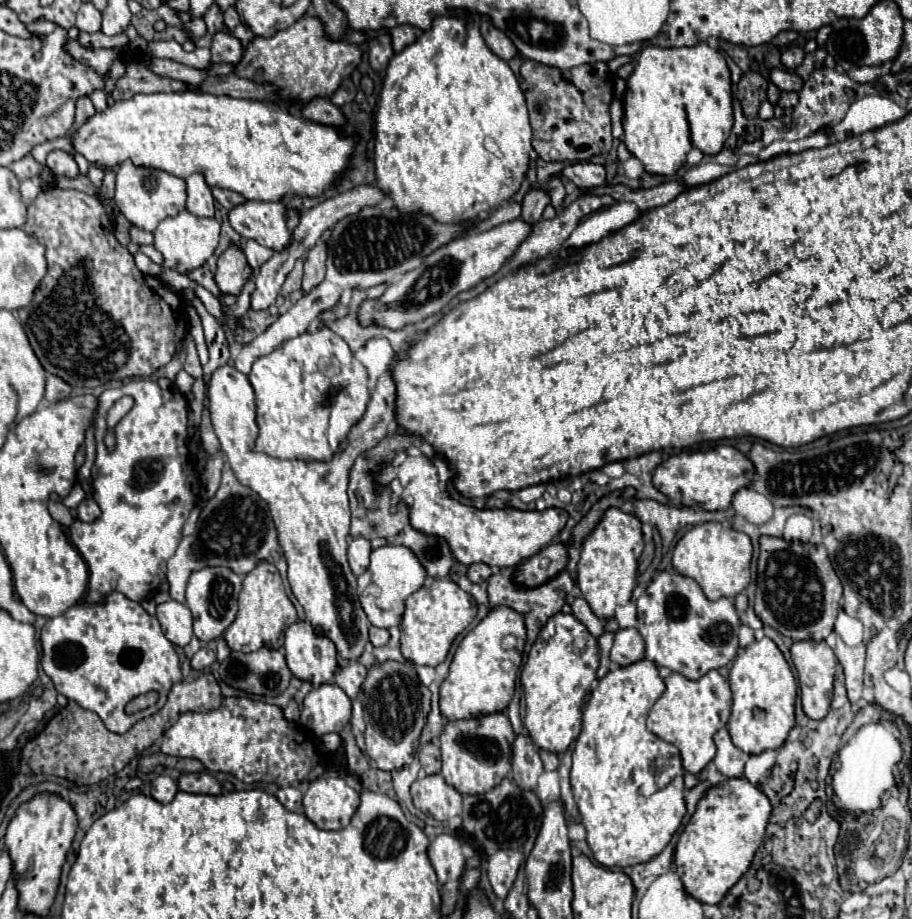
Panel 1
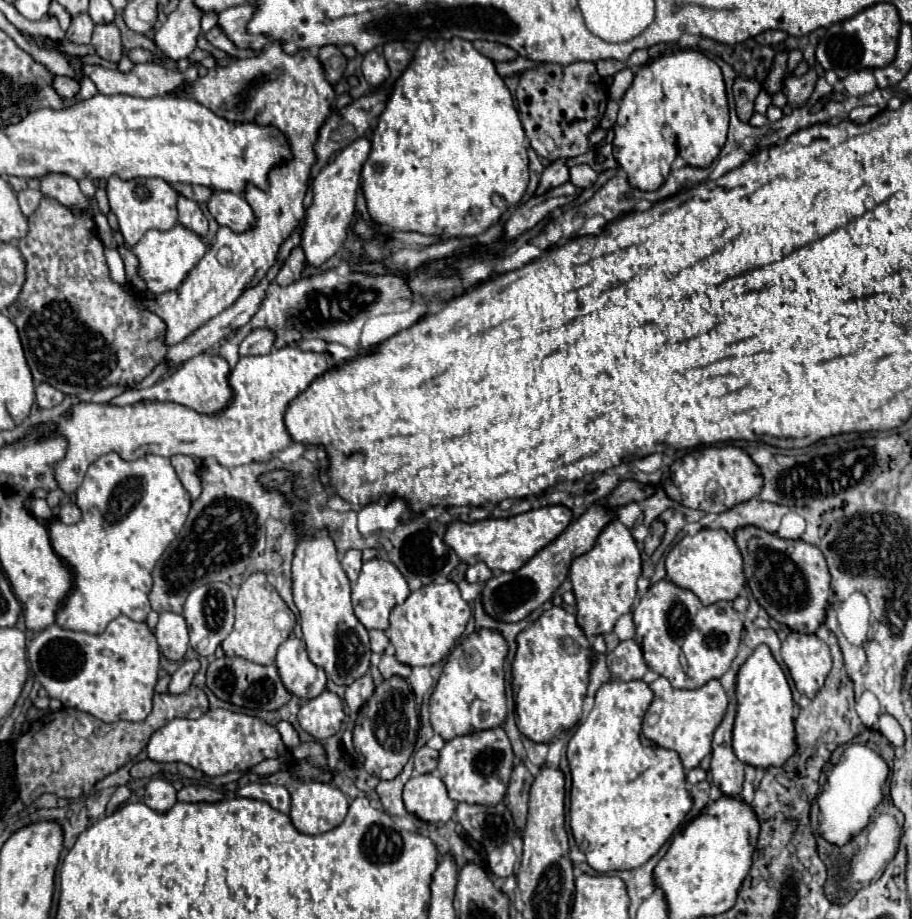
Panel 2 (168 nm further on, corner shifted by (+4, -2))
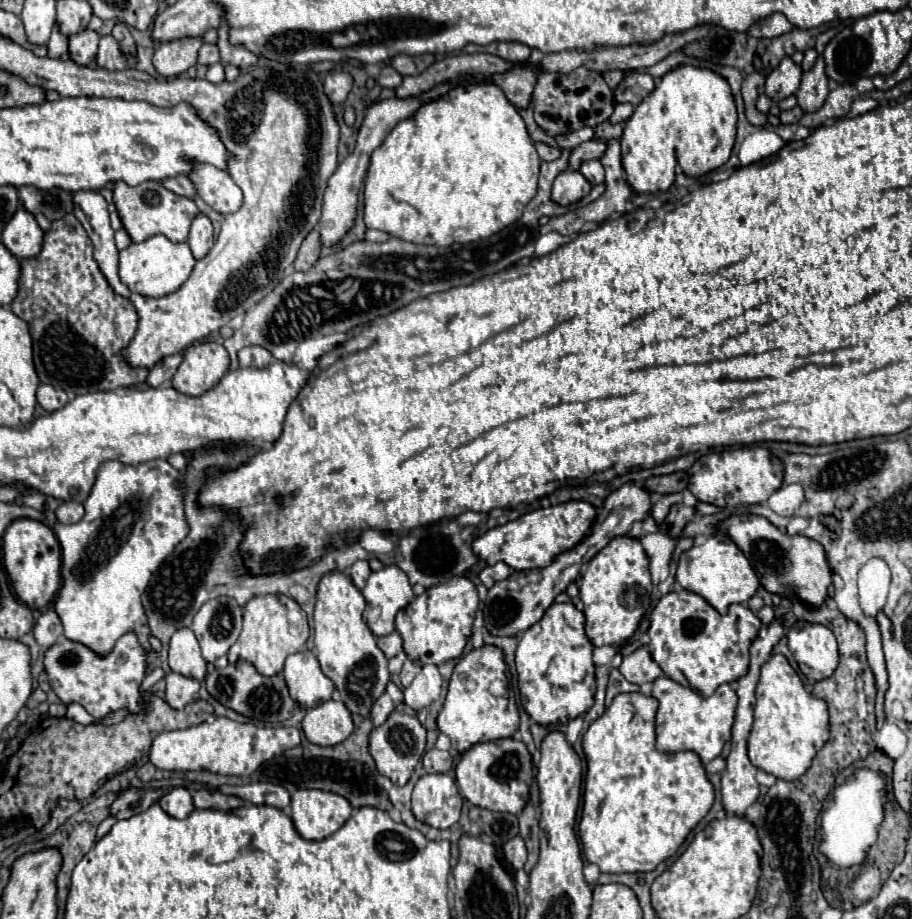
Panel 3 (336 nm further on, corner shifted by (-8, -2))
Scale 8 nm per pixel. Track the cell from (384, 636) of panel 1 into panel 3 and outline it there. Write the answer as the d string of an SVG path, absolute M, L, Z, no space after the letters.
M393 631L391 635L385 635L385 637L379 637L377 639L377 645L379 649L387 655L387 657L395 657L397 653L403 651L403 639L397 631Z

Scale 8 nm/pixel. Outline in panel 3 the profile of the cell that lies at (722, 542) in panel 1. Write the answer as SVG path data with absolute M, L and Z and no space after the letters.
M715 533L715 535L707 537L707 541L703 545L695 545L679 557L677 583L683 589L701 595L721 615L727 613L731 603L749 601L759 587L759 579L757 579L749 559L743 555L743 551L739 551L739 547L725 533Z

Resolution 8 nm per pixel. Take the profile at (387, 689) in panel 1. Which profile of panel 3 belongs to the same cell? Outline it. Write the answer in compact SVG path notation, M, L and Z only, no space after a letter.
M399 703L399 707L395 707L395 711L387 717L387 721L371 731L369 753L377 763L377 771L389 777L395 785L403 787L425 753L425 727L419 723L417 713L409 705Z

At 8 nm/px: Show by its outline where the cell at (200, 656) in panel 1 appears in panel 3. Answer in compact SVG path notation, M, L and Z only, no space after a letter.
M169 673L165 677L167 681L167 689L165 689L165 701L173 707L173 709L183 709L187 703L191 703L193 699L197 699L199 693L199 681L179 675L179 673Z

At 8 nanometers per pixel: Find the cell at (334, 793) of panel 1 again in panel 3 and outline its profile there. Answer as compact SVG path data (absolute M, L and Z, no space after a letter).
M299 789L291 797L291 817L295 829L305 839L325 839L335 833L353 813L353 807L341 795L319 789Z

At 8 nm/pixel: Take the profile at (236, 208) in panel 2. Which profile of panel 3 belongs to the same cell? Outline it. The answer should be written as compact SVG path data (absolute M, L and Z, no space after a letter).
M203 163L193 167L189 179L195 183L199 197L221 215L235 213L243 205L243 193L227 171Z

